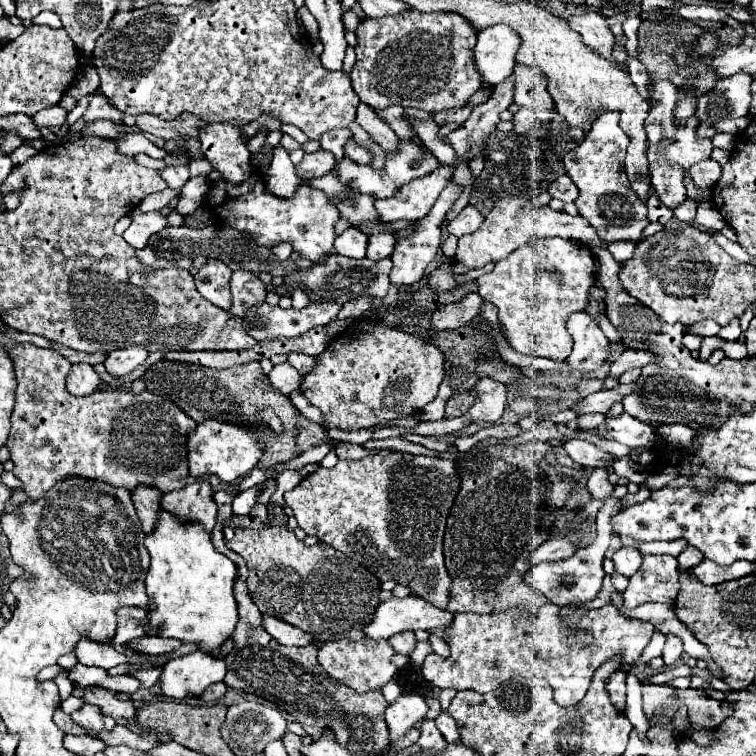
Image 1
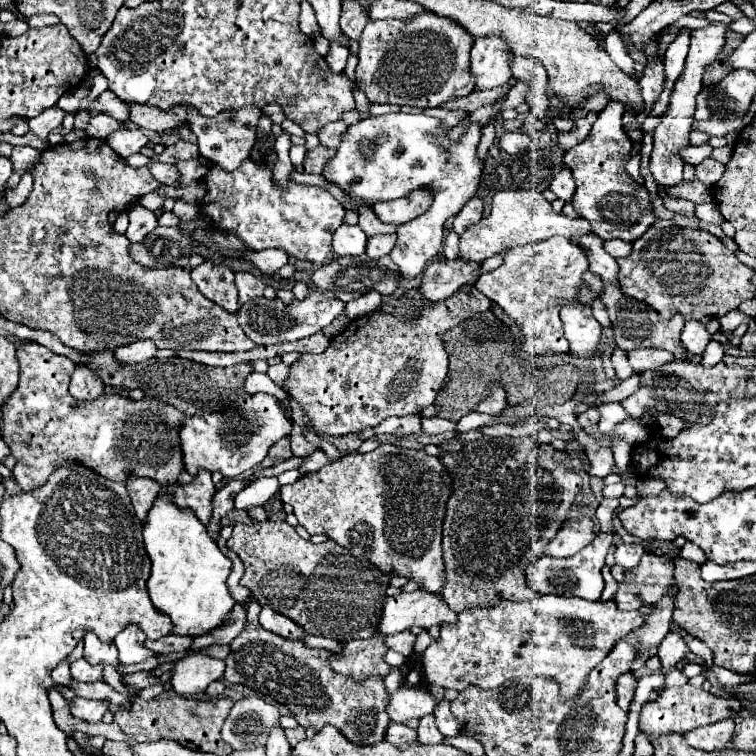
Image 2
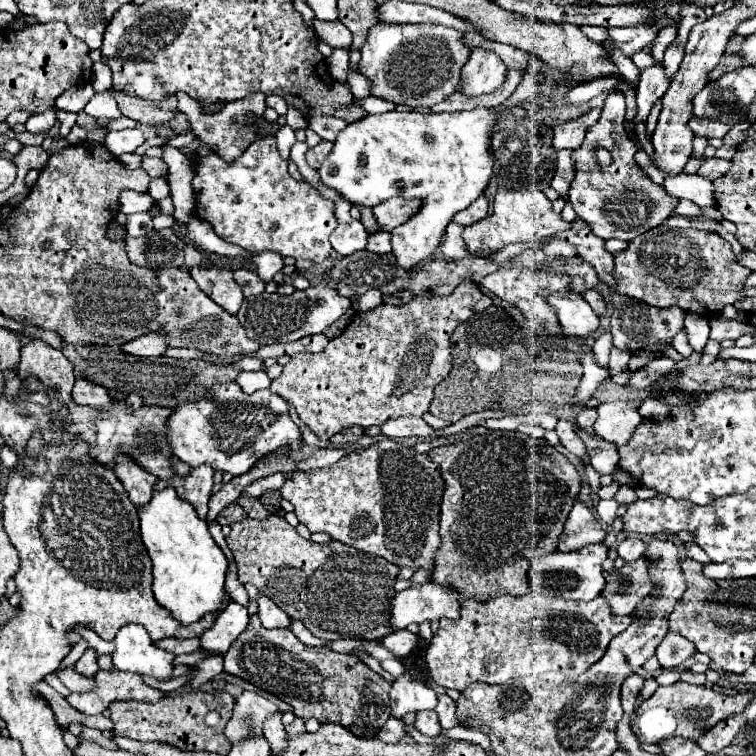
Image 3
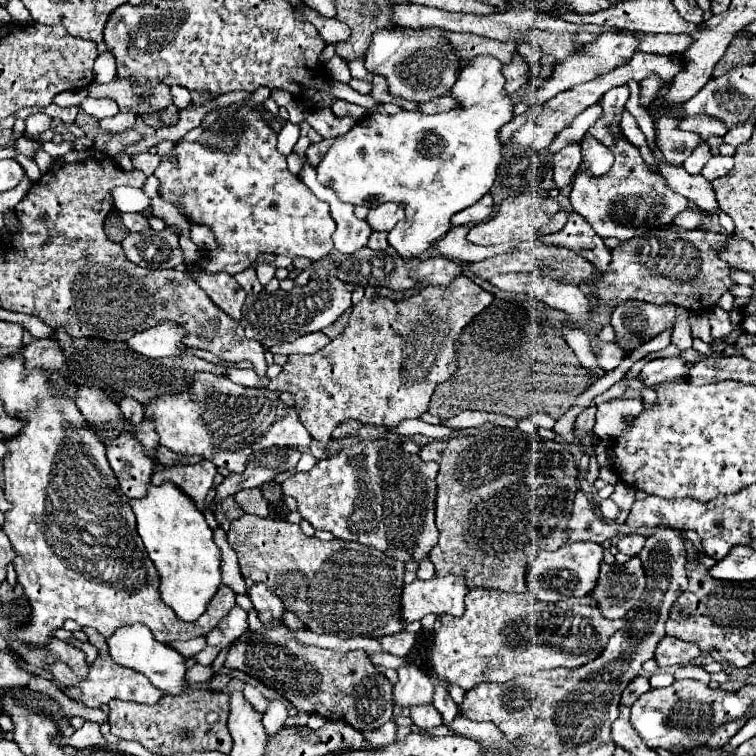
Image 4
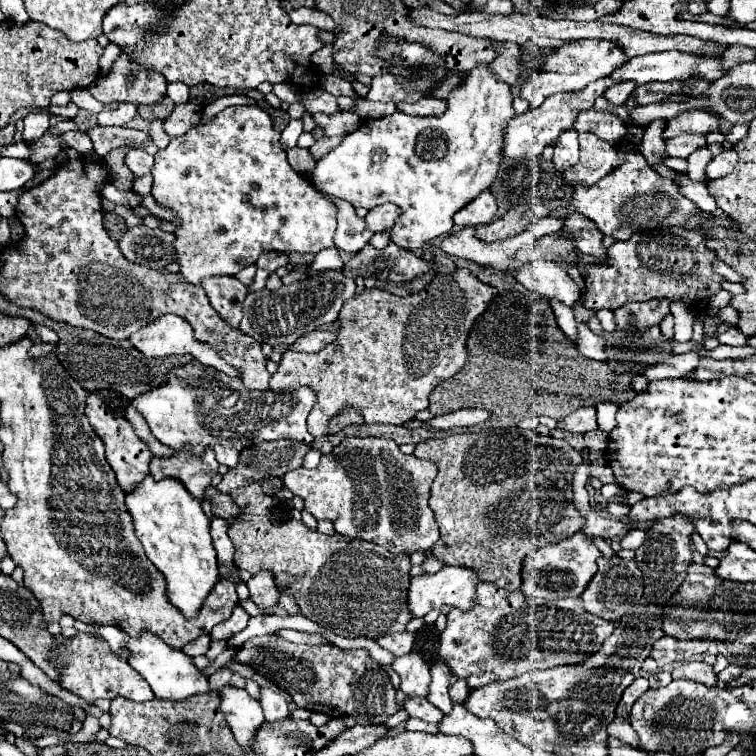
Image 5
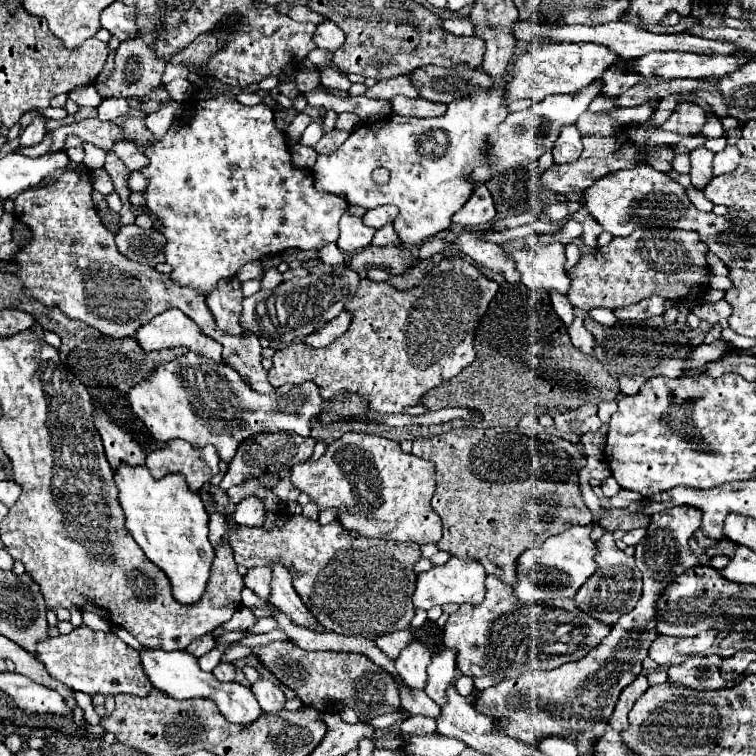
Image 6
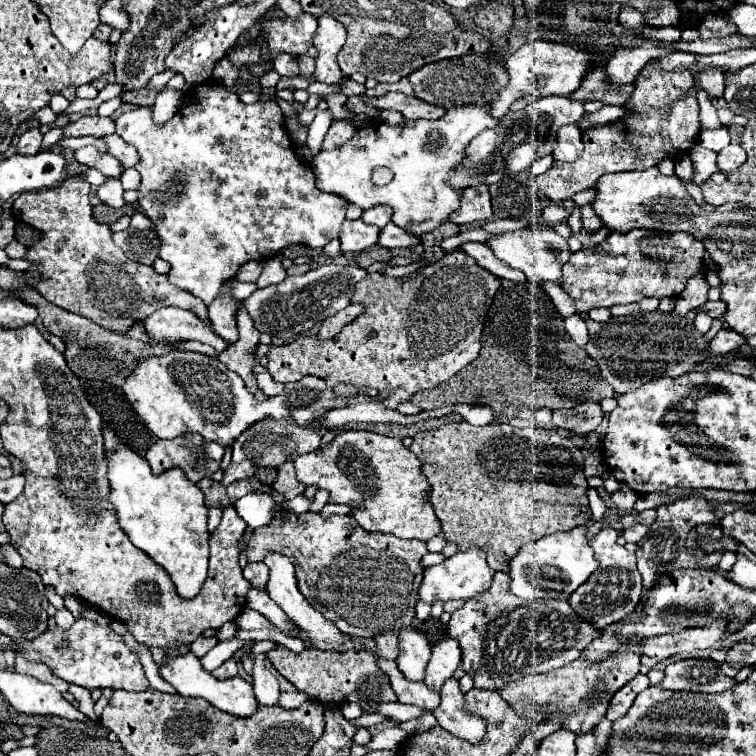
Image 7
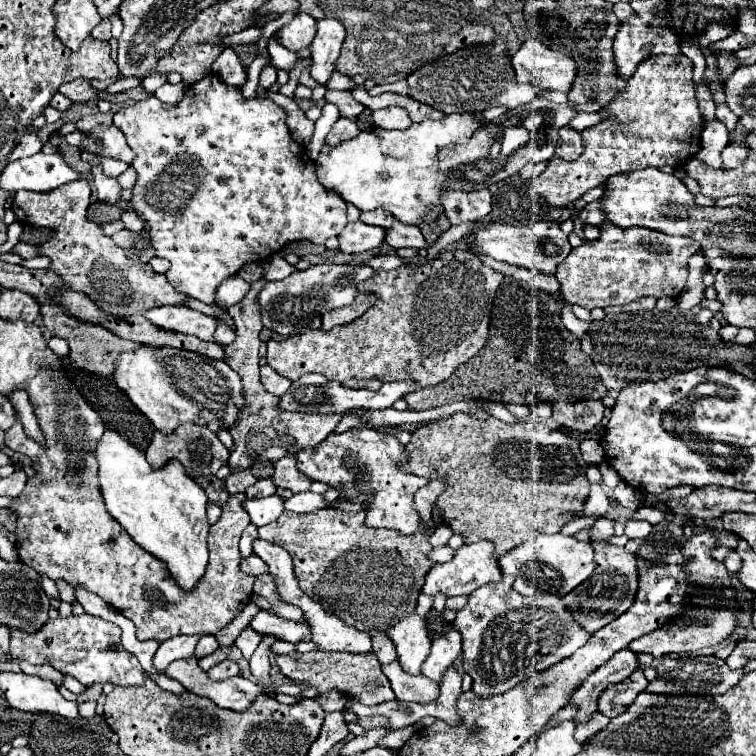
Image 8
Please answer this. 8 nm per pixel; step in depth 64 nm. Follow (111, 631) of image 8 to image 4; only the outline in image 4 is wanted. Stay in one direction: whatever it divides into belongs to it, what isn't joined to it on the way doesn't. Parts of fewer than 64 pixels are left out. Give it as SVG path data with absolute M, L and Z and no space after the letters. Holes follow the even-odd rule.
M98 656L96 662L90 666L90 672L86 676L86 682L82 682L82 686L74 686L74 688L64 688L64 694L72 700L82 702L88 708L100 708L104 704L108 704L110 700L118 698L118 700L132 700L132 702L144 702L144 704L156 704L164 694L142 674L118 666L110 656L102 658Z

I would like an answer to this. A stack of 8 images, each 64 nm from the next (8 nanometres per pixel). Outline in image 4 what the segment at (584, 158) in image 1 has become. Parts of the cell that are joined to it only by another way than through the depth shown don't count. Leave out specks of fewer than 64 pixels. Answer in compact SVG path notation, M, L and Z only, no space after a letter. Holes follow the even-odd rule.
M618 86L614 90L608 90L600 100L600 106L604 108L604 116L588 130L590 136L594 136L598 142L602 142L604 146L612 150L616 158L614 166L600 178L588 176L582 170L574 178L572 192L570 192L574 212L580 214L602 238L612 236L618 240L630 240L634 236L642 236L644 230L670 224L678 212L686 210L686 198L680 194L674 194L666 186L660 174L654 174L650 172L650 168L646 168L638 148L632 146L620 130L612 130L614 124L620 124L628 96L630 96L628 86Z

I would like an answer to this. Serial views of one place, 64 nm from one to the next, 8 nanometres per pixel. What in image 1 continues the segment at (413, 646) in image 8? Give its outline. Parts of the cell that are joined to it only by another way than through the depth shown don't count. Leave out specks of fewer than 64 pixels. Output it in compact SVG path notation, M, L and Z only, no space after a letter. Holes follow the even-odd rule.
M402 694L394 704L390 704L384 712L384 720L390 734L388 736L390 744L404 738L404 734L416 722L420 722L426 716L426 712L428 712L428 706L424 698L418 694Z

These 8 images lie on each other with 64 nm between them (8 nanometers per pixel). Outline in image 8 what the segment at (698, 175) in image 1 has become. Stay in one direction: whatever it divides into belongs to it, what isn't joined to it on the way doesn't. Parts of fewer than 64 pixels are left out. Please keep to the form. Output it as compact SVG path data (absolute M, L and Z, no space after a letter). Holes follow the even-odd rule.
M730 142L724 150L722 150L722 164L724 168L738 168L742 166L742 162L748 158L748 150L744 144L736 144Z

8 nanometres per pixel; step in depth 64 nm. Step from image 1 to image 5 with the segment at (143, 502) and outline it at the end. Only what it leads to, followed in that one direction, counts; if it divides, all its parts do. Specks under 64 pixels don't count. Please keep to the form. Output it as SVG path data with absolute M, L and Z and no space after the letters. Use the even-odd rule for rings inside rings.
M88 392L86 394L86 416L92 424L92 428L96 430L96 434L100 436L100 440L106 446L106 460L112 466L116 480L120 484L120 488L128 494L130 490L136 490L136 486L150 474L150 460L152 460L152 452L148 450L148 446L136 436L134 428L130 426L130 422L120 416L114 414L108 404L96 394L96 392Z

